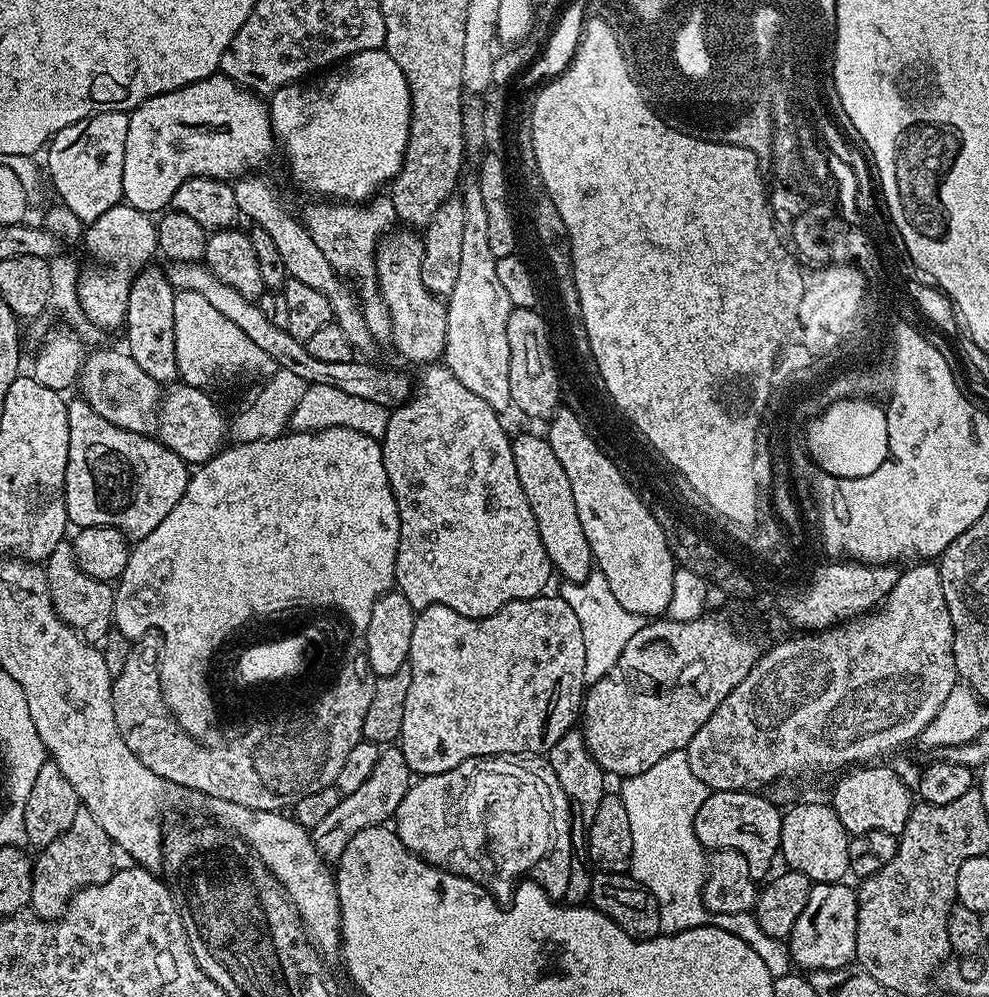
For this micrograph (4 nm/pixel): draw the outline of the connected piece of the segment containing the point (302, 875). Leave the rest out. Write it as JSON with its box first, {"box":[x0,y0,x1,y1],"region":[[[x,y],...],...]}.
{"box":[207,798,340,957],"region":[[[207,798],[208,812],[229,832],[234,832],[245,840],[254,851],[258,859],[265,864],[278,878],[286,895],[292,900],[304,929],[312,937],[313,943],[325,957],[336,956],[340,950],[340,898],[336,889],[336,876],[331,872],[329,861],[324,860],[314,846],[309,829],[303,828],[291,815],[283,811],[250,810],[246,806],[238,806],[238,802],[226,802],[222,798]]]}

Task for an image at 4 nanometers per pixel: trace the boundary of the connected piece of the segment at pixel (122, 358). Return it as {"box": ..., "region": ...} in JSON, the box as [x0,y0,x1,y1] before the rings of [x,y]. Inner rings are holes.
{"box":[78,348,162,436],"region":[[[112,348],[89,351],[84,357],[84,365],[78,379],[79,395],[106,422],[122,426],[122,430],[137,432],[143,436],[155,433],[158,428],[158,413],[162,399],[161,385],[150,374],[138,367],[138,362],[127,351],[115,352]]]}

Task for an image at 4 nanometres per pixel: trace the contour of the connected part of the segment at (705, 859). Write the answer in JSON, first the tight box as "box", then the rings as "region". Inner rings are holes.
{"box":[618,751,793,978],"region":[[[687,751],[666,754],[666,758],[658,758],[658,762],[650,766],[650,770],[642,770],[642,774],[627,777],[621,784],[624,785],[618,788],[618,794],[622,802],[626,802],[626,815],[630,818],[630,830],[634,838],[630,874],[658,902],[661,933],[671,934],[711,925],[713,928],[721,928],[746,941],[750,950],[754,950],[754,954],[758,954],[758,958],[766,962],[773,978],[785,976],[786,973],[793,971],[792,955],[788,953],[787,943],[770,938],[770,934],[766,934],[766,930],[758,926],[752,912],[718,914],[711,912],[704,904],[704,882],[708,878],[709,857],[706,855],[704,845],[696,836],[696,815],[698,810],[702,810],[702,802],[706,802],[710,789],[702,782],[698,782],[694,770],[690,770]]]}

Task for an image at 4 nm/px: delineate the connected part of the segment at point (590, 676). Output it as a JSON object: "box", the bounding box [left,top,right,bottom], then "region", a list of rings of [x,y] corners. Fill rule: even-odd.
{"box":[563,570,642,685],"region":[[[594,570],[582,582],[565,583],[563,587],[563,598],[566,602],[570,602],[570,607],[573,608],[582,626],[582,642],[586,642],[584,679],[591,685],[601,680],[606,674],[610,674],[610,670],[614,670],[618,658],[622,658],[622,650],[626,650],[626,642],[630,642],[630,638],[638,634],[642,620],[630,610],[626,610],[622,602],[618,602],[618,598],[614,598],[606,578],[599,570]]]}

